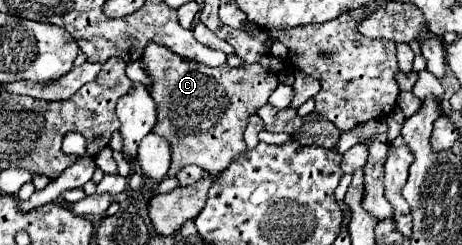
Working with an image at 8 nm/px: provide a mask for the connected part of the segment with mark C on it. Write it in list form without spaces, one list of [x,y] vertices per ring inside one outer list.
[[[159,44],[147,46],[141,62],[153,78],[151,96],[157,104],[157,124],[153,132],[163,134],[173,150],[173,162],[167,176],[175,176],[187,164],[197,164],[214,175],[245,154],[247,146],[243,142],[243,130],[247,118],[255,114],[279,86],[277,76],[263,70],[263,66],[243,64],[231,68],[229,64],[223,64],[211,68],[189,64]]]

